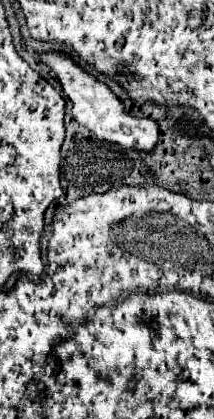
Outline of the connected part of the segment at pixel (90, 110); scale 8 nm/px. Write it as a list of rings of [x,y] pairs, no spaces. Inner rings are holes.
[[[46,53],[40,57],[40,61],[46,63],[52,69],[52,73],[56,75],[56,79],[62,83],[64,93],[74,103],[72,115],[80,125],[90,129],[98,139],[116,143],[122,149],[138,149],[138,151],[146,151],[146,153],[154,151],[156,141],[158,141],[158,125],[152,119],[138,119],[138,117],[132,117],[130,113],[126,113],[122,101],[100,79],[82,71],[66,55]]]

